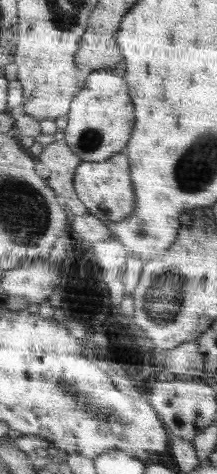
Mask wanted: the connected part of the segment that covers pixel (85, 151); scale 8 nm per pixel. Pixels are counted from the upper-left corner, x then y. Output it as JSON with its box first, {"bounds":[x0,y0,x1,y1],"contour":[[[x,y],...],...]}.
{"bounds":[66,70,137,162],"contour":[[[99,70],[87,76],[86,83],[87,86],[74,99],[66,139],[83,161],[105,162],[129,146],[137,126],[137,110],[131,100],[130,84],[123,76],[111,70]]]}

